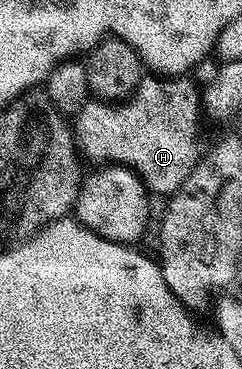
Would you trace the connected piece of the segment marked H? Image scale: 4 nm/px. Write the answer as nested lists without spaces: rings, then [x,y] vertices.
[[[148,75],[141,80],[135,94],[123,103],[105,103],[93,100],[80,110],[74,121],[74,140],[77,150],[96,163],[122,165],[140,176],[140,180],[153,194],[171,195],[196,166],[196,119],[202,115],[202,97],[197,86],[188,79],[161,79]]]

